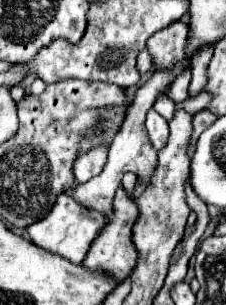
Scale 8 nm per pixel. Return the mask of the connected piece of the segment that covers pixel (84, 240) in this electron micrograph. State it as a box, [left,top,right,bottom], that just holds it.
[27,193,105,263]

